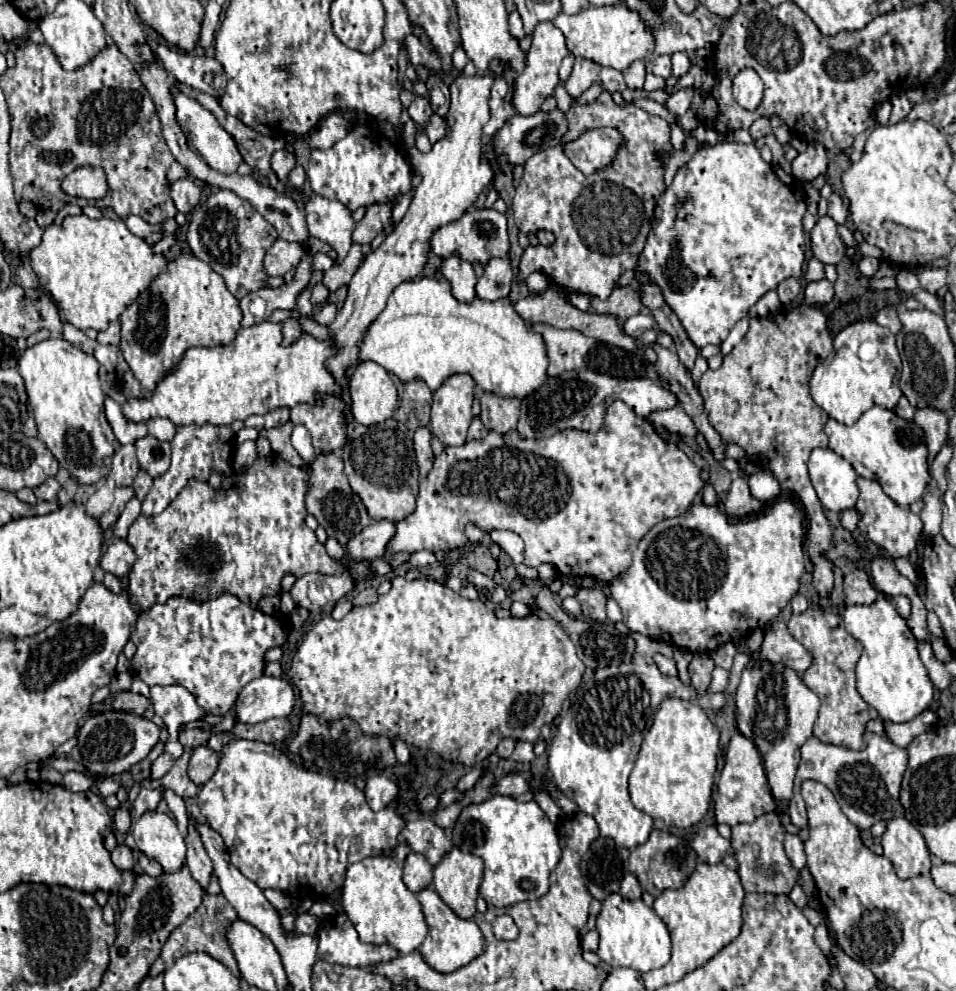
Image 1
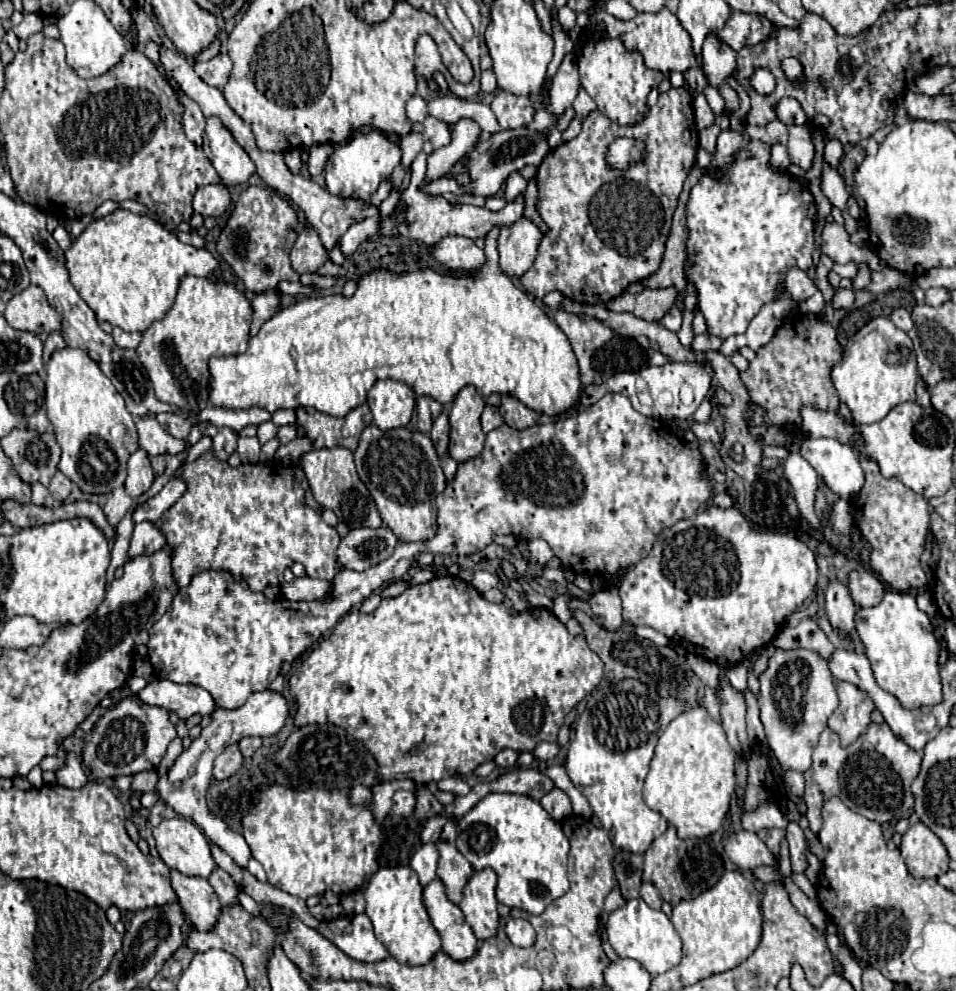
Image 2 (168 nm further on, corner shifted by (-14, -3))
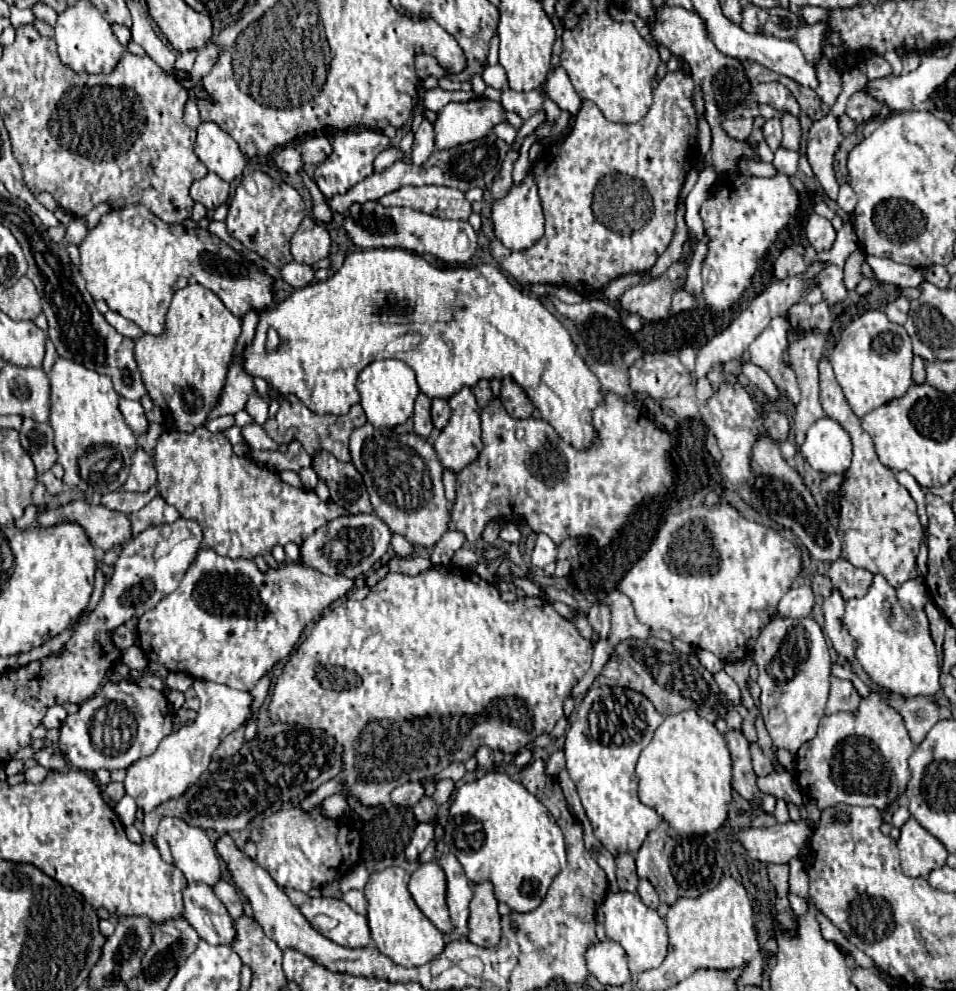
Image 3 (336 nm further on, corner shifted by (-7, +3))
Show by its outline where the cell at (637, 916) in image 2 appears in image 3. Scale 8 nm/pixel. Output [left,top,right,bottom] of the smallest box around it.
[603,892,667,974]

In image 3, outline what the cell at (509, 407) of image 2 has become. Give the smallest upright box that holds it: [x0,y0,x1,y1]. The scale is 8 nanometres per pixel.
[499,378,535,418]

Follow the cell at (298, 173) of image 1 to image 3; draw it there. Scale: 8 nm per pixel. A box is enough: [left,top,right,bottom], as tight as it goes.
[301,136,331,164]

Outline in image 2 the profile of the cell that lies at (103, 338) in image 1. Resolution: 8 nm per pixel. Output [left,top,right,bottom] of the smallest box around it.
[112,328,142,348]

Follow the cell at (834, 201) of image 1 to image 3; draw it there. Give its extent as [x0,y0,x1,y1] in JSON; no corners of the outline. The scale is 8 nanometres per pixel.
[837,184,857,214]

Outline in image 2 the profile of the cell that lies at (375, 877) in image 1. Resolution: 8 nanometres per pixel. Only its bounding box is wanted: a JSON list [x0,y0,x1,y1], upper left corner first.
[364,866,440,966]

